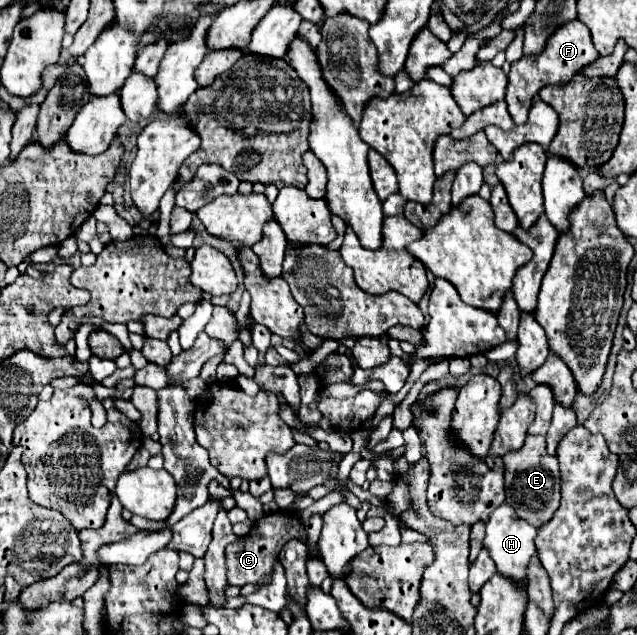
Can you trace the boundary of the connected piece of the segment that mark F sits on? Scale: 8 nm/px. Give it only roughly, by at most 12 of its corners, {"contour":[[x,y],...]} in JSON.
{"contour":[[570,20],[540,56],[508,74],[506,104],[526,124],[544,86],[568,84],[598,60],[590,30]]}

